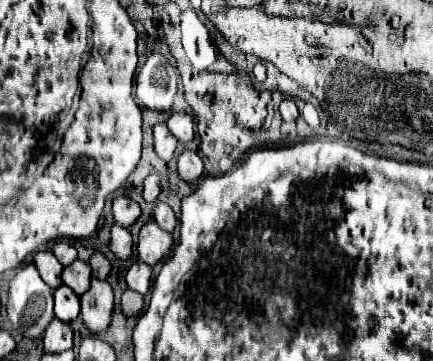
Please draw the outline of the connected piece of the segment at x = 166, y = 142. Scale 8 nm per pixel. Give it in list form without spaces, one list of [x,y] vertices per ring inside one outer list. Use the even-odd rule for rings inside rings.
[[[164,122],[154,126],[154,150],[162,160],[166,160],[166,162],[172,160],[176,144],[178,144],[178,140],[172,136],[172,132],[166,128]]]

